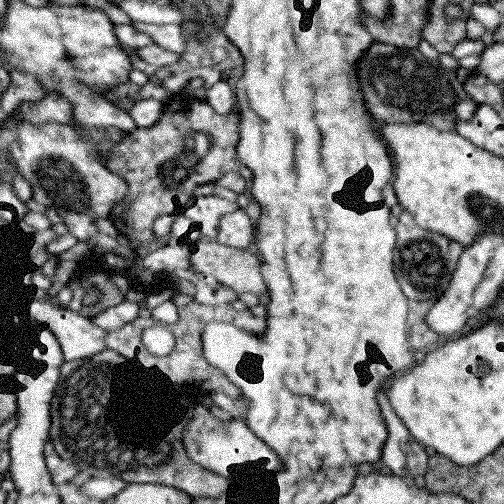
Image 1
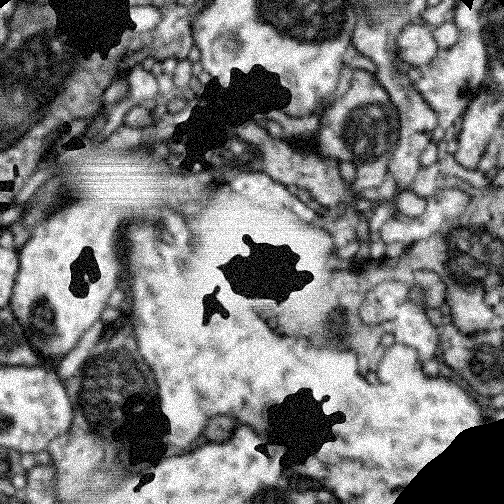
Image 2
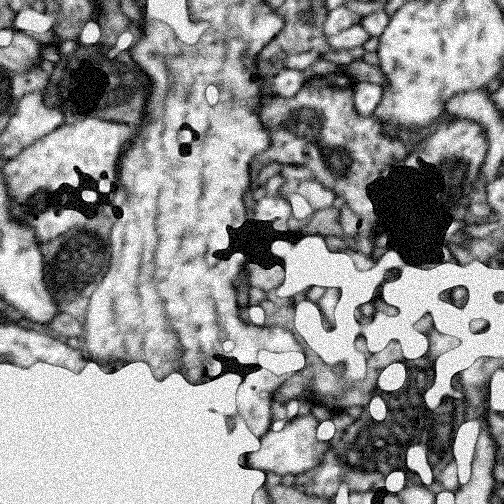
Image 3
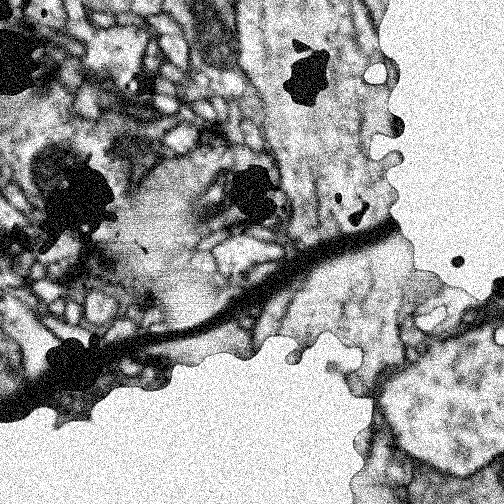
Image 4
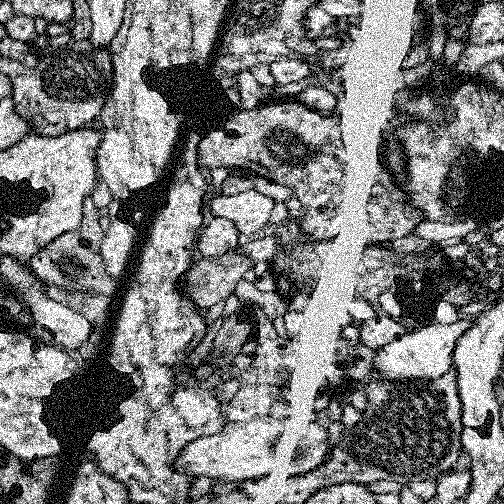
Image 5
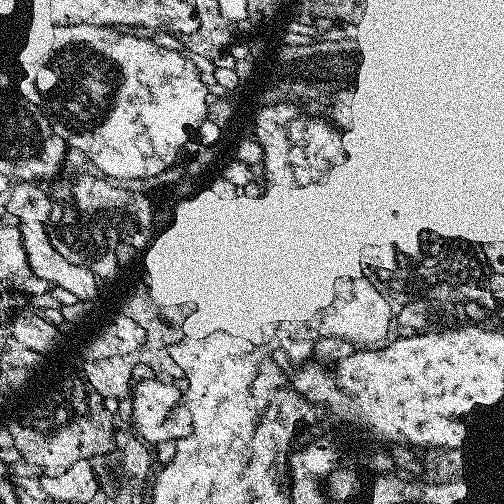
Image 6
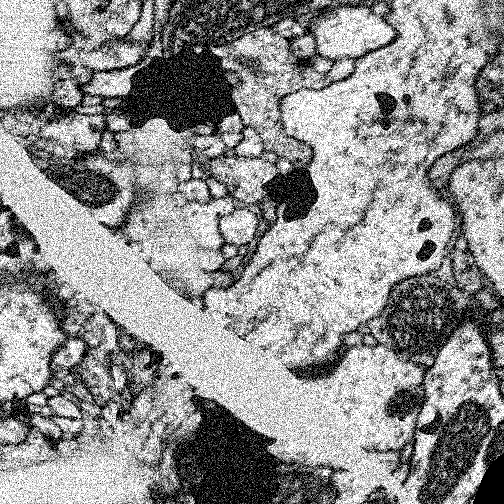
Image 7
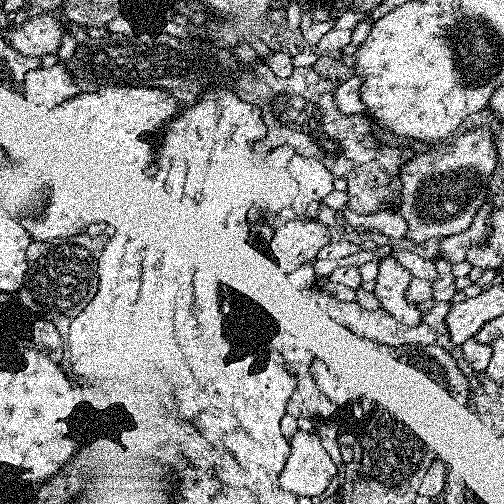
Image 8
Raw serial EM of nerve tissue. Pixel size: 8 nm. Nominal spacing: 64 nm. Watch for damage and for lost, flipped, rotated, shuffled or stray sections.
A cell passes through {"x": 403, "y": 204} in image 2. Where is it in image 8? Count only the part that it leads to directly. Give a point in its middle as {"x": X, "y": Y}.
{"x": 420, "y": 291}

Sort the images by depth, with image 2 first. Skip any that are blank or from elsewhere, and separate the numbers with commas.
2, 6, 8, 7, 3, 1, 4, 5

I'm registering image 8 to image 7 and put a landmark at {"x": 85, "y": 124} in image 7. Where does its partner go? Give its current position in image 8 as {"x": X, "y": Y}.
{"x": 483, "y": 258}

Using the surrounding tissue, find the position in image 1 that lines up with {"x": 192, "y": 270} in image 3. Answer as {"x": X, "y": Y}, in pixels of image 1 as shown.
{"x": 308, "y": 283}

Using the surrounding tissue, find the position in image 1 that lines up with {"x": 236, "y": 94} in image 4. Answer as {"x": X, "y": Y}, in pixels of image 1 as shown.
{"x": 218, "y": 67}

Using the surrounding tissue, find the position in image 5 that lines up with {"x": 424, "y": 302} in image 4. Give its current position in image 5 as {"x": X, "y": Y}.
{"x": 72, "y": 312}

